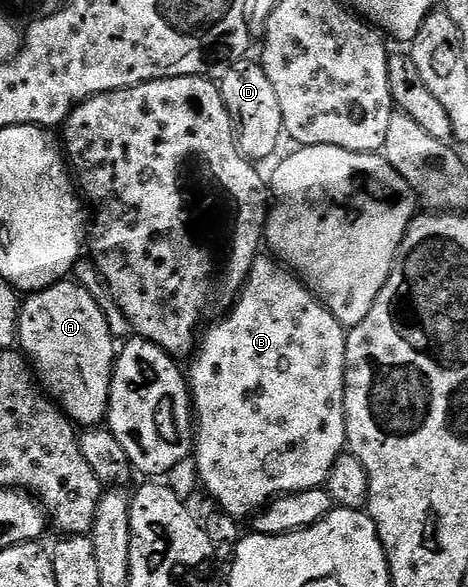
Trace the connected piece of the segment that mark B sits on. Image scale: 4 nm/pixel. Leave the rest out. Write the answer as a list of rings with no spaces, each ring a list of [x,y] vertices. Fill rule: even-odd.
[[[258,257],[251,265],[245,286],[241,288],[227,317],[216,320],[200,336],[199,346],[192,356],[193,364],[187,367],[189,391],[195,412],[195,459],[197,475],[205,486],[205,491],[233,519],[245,519],[257,514],[265,504],[280,495],[299,493],[307,489],[324,487],[329,480],[331,465],[346,450],[345,441],[345,337],[346,328],[326,309],[321,300],[305,286],[304,282],[290,268],[276,258]]]

